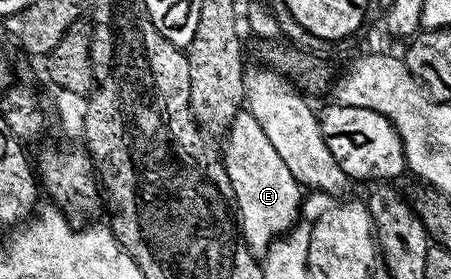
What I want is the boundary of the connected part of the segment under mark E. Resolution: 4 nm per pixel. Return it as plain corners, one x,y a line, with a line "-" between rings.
246,110
240,111
234,118
234,122
226,133
224,148
222,144
222,159
224,169
230,178
230,186
234,186
234,198
236,199
236,211
238,213
238,232
244,237
249,250
260,258
267,253
274,241
281,239
292,231
293,224
300,218
300,205
302,203
302,185
290,174
286,162
274,150
270,138
262,131
262,126

